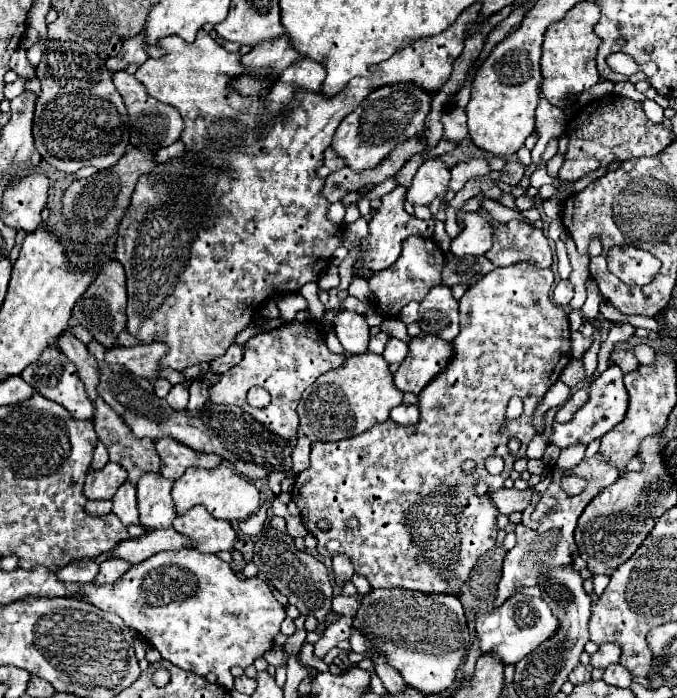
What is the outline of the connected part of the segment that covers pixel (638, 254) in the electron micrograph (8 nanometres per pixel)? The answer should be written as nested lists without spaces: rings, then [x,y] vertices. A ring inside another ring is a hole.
[[[620,245],[608,251],[608,269],[626,285],[644,285],[652,281],[652,277],[660,269],[660,261],[638,247]]]

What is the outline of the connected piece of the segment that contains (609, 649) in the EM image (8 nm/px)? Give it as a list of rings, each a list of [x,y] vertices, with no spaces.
[[[604,643],[590,657],[590,665],[604,669],[604,667],[608,667],[612,663],[618,663],[618,659],[620,659],[620,645],[618,643]]]

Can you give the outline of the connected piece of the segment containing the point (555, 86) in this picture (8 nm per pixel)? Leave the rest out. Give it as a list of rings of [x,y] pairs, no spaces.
[[[582,1],[576,7],[572,7],[566,17],[554,25],[548,27],[542,43],[542,91],[544,97],[562,109],[562,101],[566,101],[570,95],[580,95],[584,89],[596,85],[600,81],[600,75],[596,71],[596,51],[600,47],[600,37],[594,33],[594,25],[598,23],[598,7],[594,3]]]

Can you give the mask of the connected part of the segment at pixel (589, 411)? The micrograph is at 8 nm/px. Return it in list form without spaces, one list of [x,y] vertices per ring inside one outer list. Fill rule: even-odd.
[[[610,365],[604,373],[600,373],[588,389],[588,401],[576,411],[572,421],[552,425],[552,435],[550,435],[548,443],[556,445],[560,449],[566,449],[574,443],[590,443],[590,441],[602,437],[604,433],[608,433],[610,429],[614,429],[614,425],[618,425],[626,417],[626,411],[628,411],[628,391],[624,389],[622,377],[624,375],[618,365]]]

